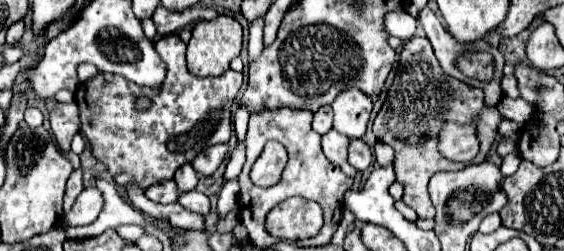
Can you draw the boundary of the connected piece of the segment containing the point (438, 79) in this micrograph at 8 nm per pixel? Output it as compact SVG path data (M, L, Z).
M424 36L410 38L400 52L398 72L394 78L394 84L388 90L388 98L378 112L372 132L378 142L386 142L396 150L394 170L396 180L404 186L402 200L418 212L420 218L434 218L434 206L430 204L428 194L428 182L432 174L440 170L460 170L464 164L454 164L446 160L438 152L438 132L444 122L456 122L456 124L468 124L472 120L478 120L478 140L480 140L480 152L474 158L474 164L482 162L496 138L496 128L502 120L496 108L486 108L482 100L482 92L478 88L472 88L452 76L446 76L432 52L430 42Z

